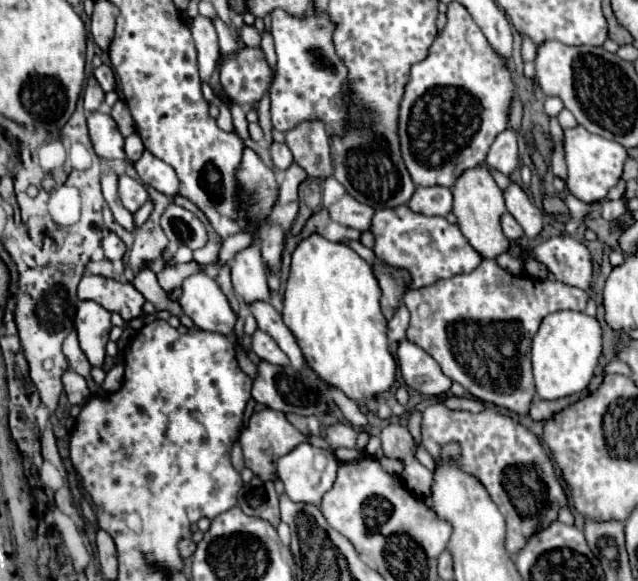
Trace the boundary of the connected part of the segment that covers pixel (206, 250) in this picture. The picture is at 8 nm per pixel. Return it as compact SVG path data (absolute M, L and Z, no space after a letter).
M209 241L209 243L207 243L203 249L193 251L193 261L197 261L199 265L213 267L213 265L217 263L219 249L221 249L221 241Z

